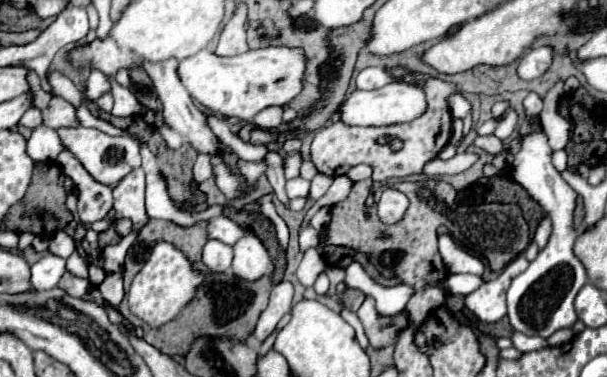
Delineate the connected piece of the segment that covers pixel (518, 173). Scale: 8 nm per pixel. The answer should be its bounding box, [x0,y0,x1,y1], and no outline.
[507,131,587,339]

